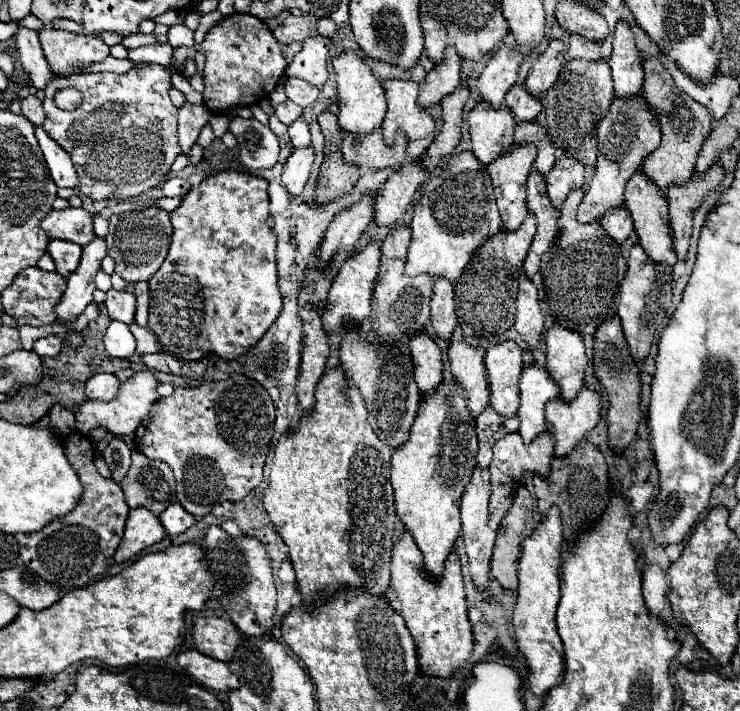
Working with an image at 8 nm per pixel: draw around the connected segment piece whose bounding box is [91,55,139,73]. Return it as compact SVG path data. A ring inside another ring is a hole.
M107 57L103 59L103 63L97 63L95 67L91 67L91 73L97 71L111 71L111 73L127 73L129 69L135 69L139 63L131 61L131 59L115 59L115 57Z

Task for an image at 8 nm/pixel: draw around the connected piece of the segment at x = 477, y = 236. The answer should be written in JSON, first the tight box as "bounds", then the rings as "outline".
{"bounds":[405,151,501,285],"outline":[[[471,151],[445,157],[441,169],[429,175],[421,199],[415,203],[411,231],[413,237],[407,253],[405,273],[409,277],[421,273],[433,279],[443,277],[453,285],[461,279],[465,265],[487,241],[487,237],[493,237],[501,231],[501,219],[487,167],[479,165]]]}

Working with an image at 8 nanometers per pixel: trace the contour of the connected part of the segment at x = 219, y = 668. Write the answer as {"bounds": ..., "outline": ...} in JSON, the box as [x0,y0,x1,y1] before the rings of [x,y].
{"bounds":[177,649,239,691],"outline":[[[187,649],[177,655],[177,663],[191,675],[195,677],[205,689],[213,691],[231,691],[239,687],[239,681],[235,675],[229,671],[227,663],[211,659],[197,649]]]}

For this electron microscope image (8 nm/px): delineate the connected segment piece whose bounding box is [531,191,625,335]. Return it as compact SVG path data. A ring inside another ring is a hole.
M573 191L559 215L559 233L555 245L549 253L543 255L541 271L531 279L539 291L539 305L545 315L545 329L551 325L561 325L579 335L595 335L597 327L605 321L607 315L617 313L619 305L619 285L625 277L625 261L617 243L603 231L601 223L581 225L577 223L577 207L583 191ZM583 243L597 245L597 249L589 249L589 257L585 257Z

